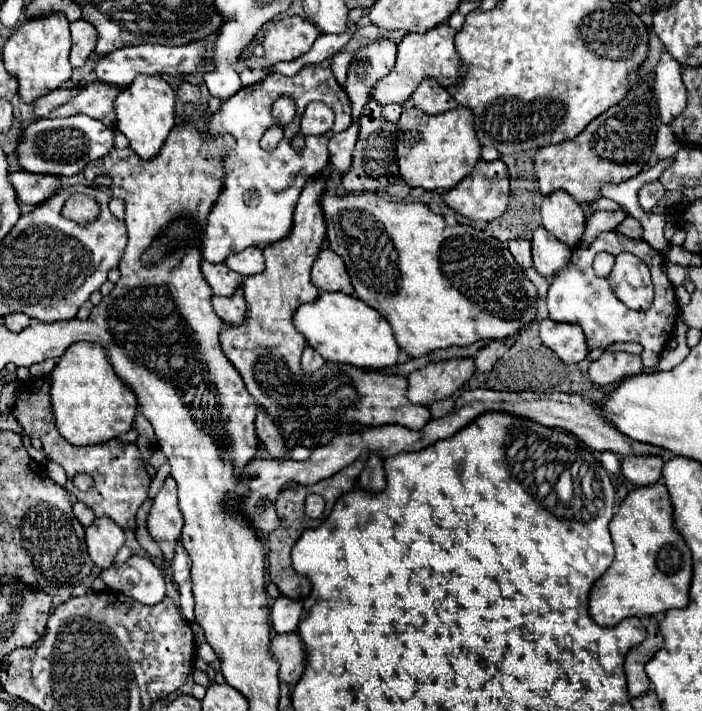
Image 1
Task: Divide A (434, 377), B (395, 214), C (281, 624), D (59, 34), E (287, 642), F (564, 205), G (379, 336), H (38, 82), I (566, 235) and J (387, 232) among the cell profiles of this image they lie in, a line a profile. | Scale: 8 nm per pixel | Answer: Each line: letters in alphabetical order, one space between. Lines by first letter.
A
B J
C
D H
E
F I
G

